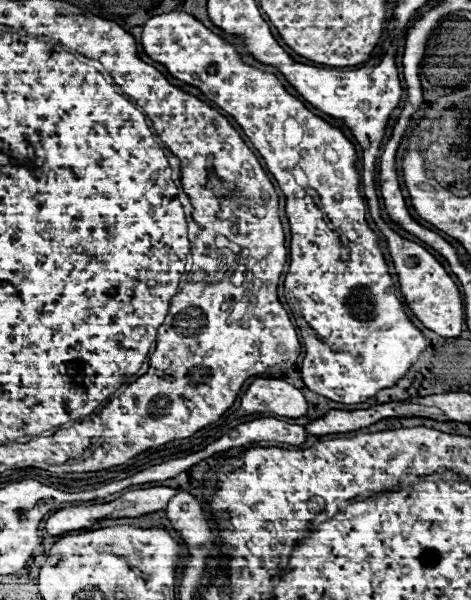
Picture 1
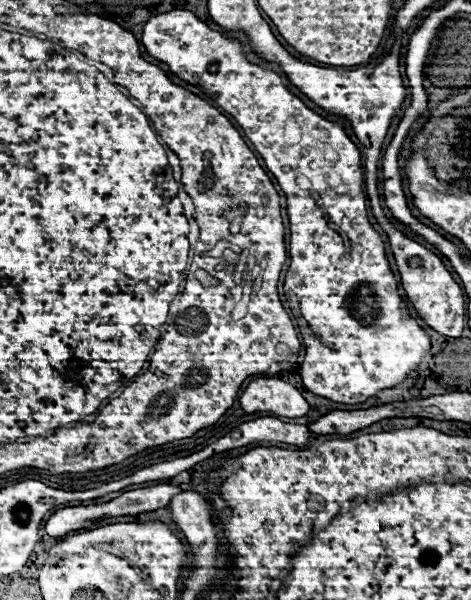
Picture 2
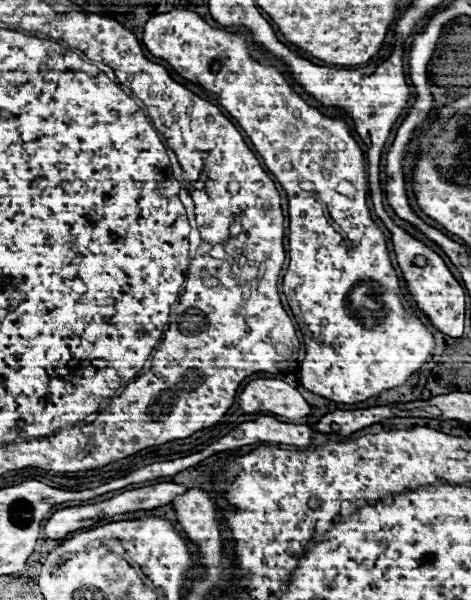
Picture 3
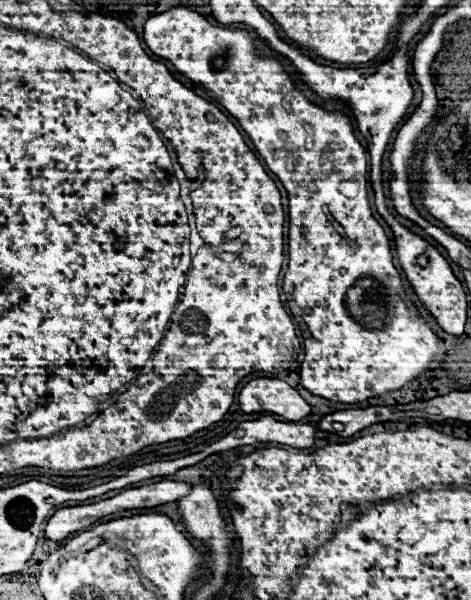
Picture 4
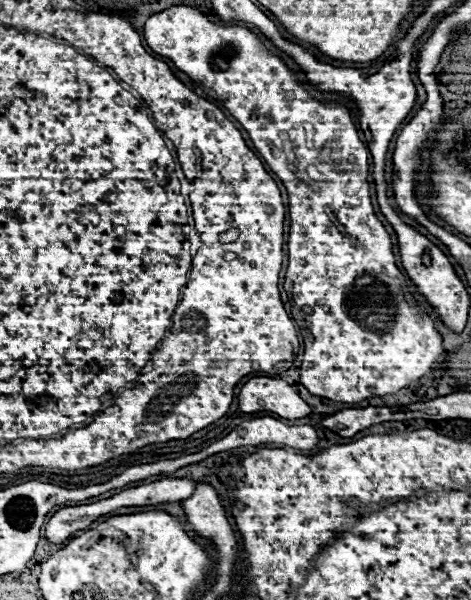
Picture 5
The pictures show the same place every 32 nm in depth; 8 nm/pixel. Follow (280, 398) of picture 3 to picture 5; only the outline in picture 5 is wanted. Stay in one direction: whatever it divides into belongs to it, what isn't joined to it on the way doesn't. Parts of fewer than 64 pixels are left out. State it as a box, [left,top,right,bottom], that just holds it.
[238,378,310,420]

